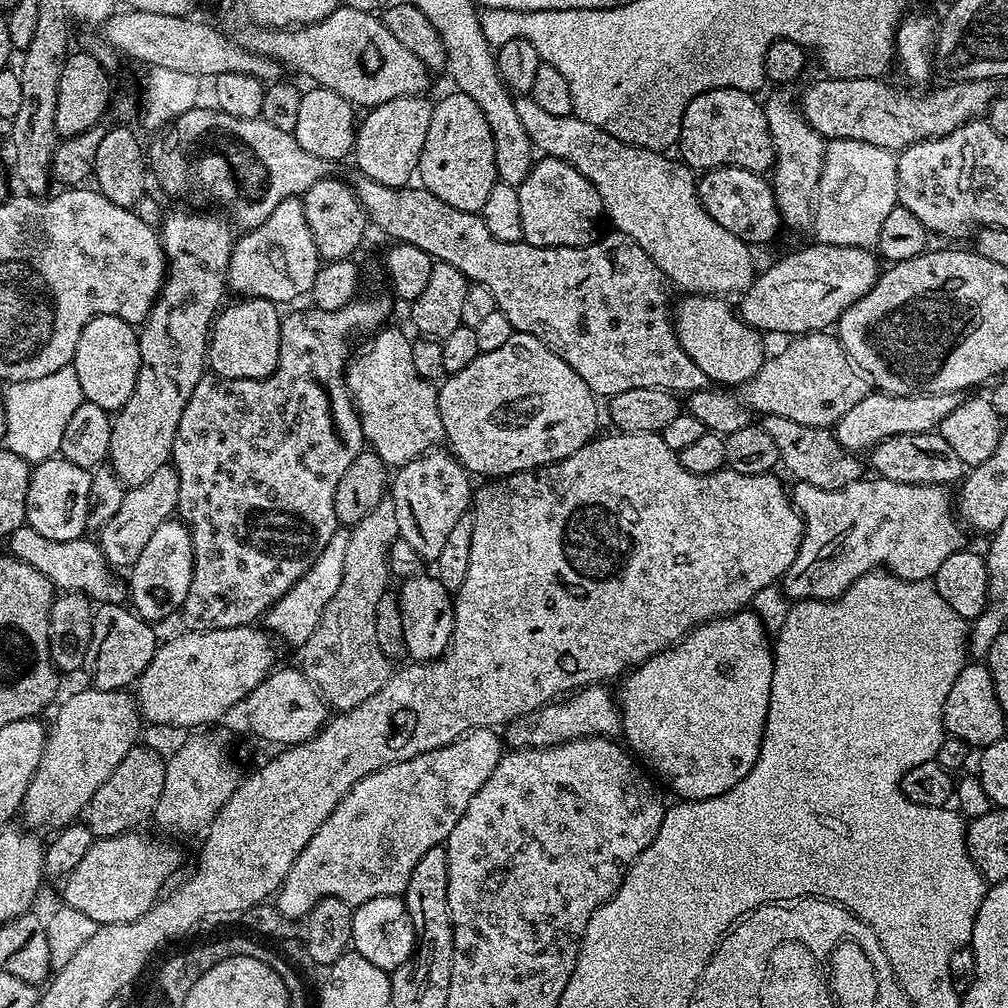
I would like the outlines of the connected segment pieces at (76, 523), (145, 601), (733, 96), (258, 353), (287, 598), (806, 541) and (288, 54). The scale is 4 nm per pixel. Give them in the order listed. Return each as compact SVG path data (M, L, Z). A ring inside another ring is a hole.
M63 458L39 461L32 468L26 494L27 527L38 530L42 538L66 542L79 540L89 531L88 507L92 489L92 472Z
M179 518L162 522L158 530L154 530L150 542L142 549L142 554L132 563L126 588L130 593L130 604L137 616L149 622L164 620L181 611L186 602L186 594L190 594L190 582L194 574L194 550L188 527Z
M733 88L706 90L702 94L698 94L698 98L694 98L690 102L690 106L686 106L686 114L682 114L682 126L678 141L679 159L693 170L745 168L751 172L767 173L776 163L776 151L772 145L770 126L766 122L764 104L756 99L757 97L751 92L743 92Z
M260 296L236 298L229 308L221 307L208 337L207 367L227 380L265 380L278 366L281 319L281 309Z
M337 527L336 533L318 559L306 570L306 574L302 574L302 578L298 578L298 582L294 582L294 586L290 586L290 590L286 590L282 598L278 598L276 605L268 609L262 624L273 637L281 636L286 643L299 646L306 642L306 638L310 638L310 634L314 634L314 626L318 626L318 618L322 618L322 610L326 610L326 602L334 598L334 590L338 590L338 585L342 582L349 535L347 527Z
M861 478L845 488L822 490L818 486L793 483L790 488L796 511L804 519L804 537L798 558L782 577L782 587L793 601L836 600L860 576L884 569L903 580L931 581L938 566L950 554L965 547L961 521L954 511L954 496L942 484L899 484L893 480Z
M339 7L333 10L326 18L322 18L313 24L302 24L295 28L262 28L257 27L256 33L246 40L247 47L259 56L274 58L285 69L293 68L301 72L306 79L312 80L313 85L334 90L334 94L342 94L342 98L349 100L357 109L371 110L382 102L390 102L394 98L403 96L419 96L427 93L430 73L428 68L394 34L390 34L388 27L384 25L379 15L362 10L350 10Z

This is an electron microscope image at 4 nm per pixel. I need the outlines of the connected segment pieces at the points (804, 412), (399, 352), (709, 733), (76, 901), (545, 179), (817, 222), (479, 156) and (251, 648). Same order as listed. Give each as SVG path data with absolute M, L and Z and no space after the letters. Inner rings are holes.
M824 330L809 332L793 339L796 341L777 356L769 355L743 389L745 402L761 417L778 414L778 418L794 418L802 426L832 428L846 410L868 396L870 381L852 363L839 339L828 335L832 334Z
M385 326L371 337L372 345L368 352L353 359L346 368L346 383L352 394L352 403L360 416L360 425L364 431L367 447L382 458L382 462L393 469L401 468L406 462L418 458L423 453L435 449L436 443L444 440L444 427L438 410L437 385L424 380L414 370L412 340L400 328Z
M741 610L730 612L727 616L717 616L714 620L707 620L705 624L697 624L683 640L679 640L672 647L654 654L646 662L635 665L619 681L621 684L620 692L618 691L618 703L621 712L622 736L628 739L626 741L627 747L649 769L656 768L657 773L655 772L655 775L661 781L664 779L677 792L677 797L680 800L705 800L706 798L714 798L718 794L726 794L726 790L730 790L730 786L738 786L738 782L742 782L742 778L746 778L746 774L750 774L750 770L758 762L758 754L766 726L766 714L770 706L770 682L773 678L774 644L760 617L751 610Z
M133 830L93 839L82 862L63 877L63 903L82 911L98 925L134 922L134 918L142 918L142 914L149 912L161 899L164 883L175 874L180 852L174 845L159 844L154 837L142 833Z
M544 156L533 163L524 181L518 185L518 203L522 206L523 243L539 248L577 248L597 239L596 219L601 219L600 192L574 166L553 156Z
M854 139L831 140L825 145L812 223L817 243L867 248L876 244L887 215L899 203L896 157L888 149Z
M452 90L449 96L435 101L430 130L426 130L426 142L422 146L418 180L426 191L454 206L454 210L483 213L486 197L498 183L498 177L494 138L490 134L486 114L478 110L478 102L474 102L474 98Z
M260 626L182 632L181 636L176 636L165 644L163 641L157 647L150 666L146 666L146 670L134 685L134 699L140 709L141 717L147 723L149 720L152 724L169 724L172 728L192 728L188 730L215 725L212 723L222 719L236 703L237 707L247 700L254 686L262 683L277 663L276 652L272 649L273 637Z

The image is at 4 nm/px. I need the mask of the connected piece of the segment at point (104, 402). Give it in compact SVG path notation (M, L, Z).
M93 316L80 331L71 367L76 369L78 382L82 382L85 400L94 402L94 406L102 406L102 410L110 414L119 412L130 394L134 394L134 382L140 369L140 337L137 329L117 316Z

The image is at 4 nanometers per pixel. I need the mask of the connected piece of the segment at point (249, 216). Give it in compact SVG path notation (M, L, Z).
M215 106L188 109L153 136L156 137L153 138L152 145L147 145L146 148L146 164L151 175L152 172L156 175L161 190L176 200L197 200L200 203L197 205L200 206L221 204L225 208L223 211L227 219L237 229L240 227L240 230L262 226L262 222L266 222L266 218L274 214L278 202L303 197L304 192L314 186L314 182L329 179L335 173L332 171L338 168L337 161L314 158L314 154L302 150L293 133L277 130L275 126L270 126L270 122L262 119L233 118Z

